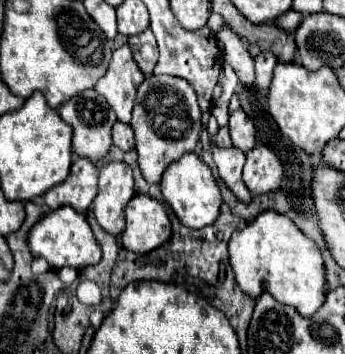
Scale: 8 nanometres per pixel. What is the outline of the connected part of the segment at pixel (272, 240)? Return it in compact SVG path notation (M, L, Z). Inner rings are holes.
M265 210L251 224L235 230L229 240L229 264L239 288L253 298L269 292L275 300L295 306L307 318L323 304L327 290L323 288L325 272L321 250L283 214Z

